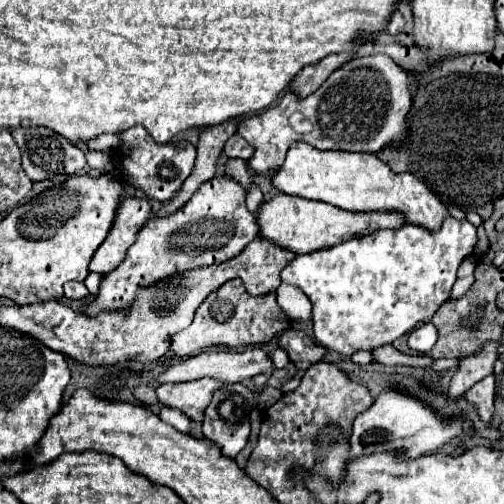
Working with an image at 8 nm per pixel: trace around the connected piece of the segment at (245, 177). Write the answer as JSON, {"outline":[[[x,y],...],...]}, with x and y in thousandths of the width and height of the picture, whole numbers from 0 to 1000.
{"outline":[[[452,315],[444,339],[448,339],[448,351],[464,355],[480,371],[492,371],[500,363],[500,351],[492,343],[492,331],[488,331],[488,319],[484,315]]]}

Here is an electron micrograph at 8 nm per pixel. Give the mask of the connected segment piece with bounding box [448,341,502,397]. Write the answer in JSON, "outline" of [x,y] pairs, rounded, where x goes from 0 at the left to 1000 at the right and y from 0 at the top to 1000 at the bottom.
{"outline":[[[968,677],[952,700],[940,700],[933,708],[909,712],[909,728],[901,732],[889,784],[893,788],[913,788],[921,784],[944,756],[960,752],[964,744],[976,740],[980,716],[988,712],[988,688],[992,677]]]}

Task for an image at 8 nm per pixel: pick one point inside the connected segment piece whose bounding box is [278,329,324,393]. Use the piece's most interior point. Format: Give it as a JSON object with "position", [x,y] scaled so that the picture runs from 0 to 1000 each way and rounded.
{"position":[595,688]}

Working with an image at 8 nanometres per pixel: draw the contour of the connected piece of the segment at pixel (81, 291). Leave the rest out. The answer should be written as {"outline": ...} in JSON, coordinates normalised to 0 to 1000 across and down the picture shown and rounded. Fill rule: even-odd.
{"outline":[[[135,562],[135,565],[127,565],[127,585],[131,585],[135,593],[167,593],[167,589],[175,589],[179,581],[175,581],[175,573],[167,569],[167,562]]]}

